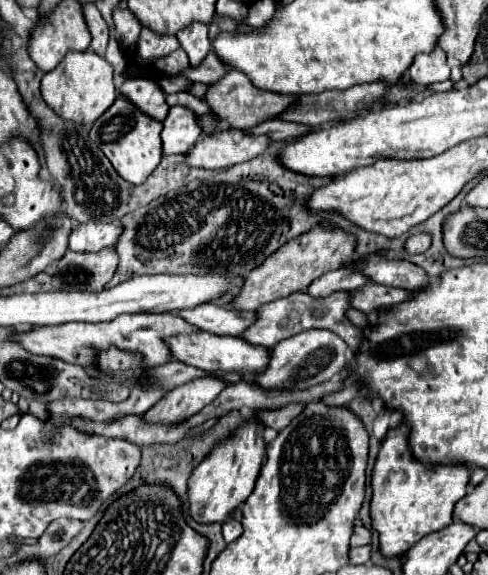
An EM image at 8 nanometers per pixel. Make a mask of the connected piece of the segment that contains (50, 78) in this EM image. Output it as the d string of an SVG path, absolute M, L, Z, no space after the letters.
M73 51L53 71L45 73L45 77L41 79L41 95L59 117L83 125L93 125L93 121L99 119L117 99L117 89L113 85L113 67L93 51Z

